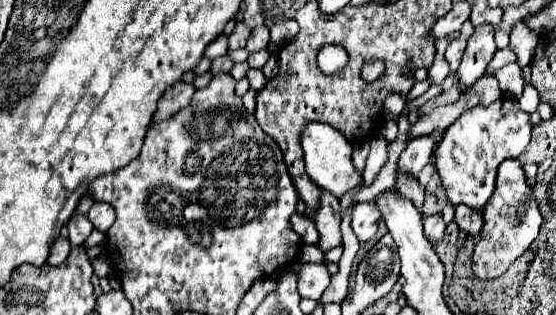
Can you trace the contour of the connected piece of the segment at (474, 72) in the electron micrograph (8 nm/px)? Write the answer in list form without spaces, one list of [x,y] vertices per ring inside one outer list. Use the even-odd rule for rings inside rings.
[[[489,23],[475,27],[463,57],[461,57],[461,65],[457,69],[459,75],[459,83],[469,87],[473,85],[479,77],[485,75],[487,69],[487,61],[491,61],[493,53],[495,53],[495,41],[493,41],[493,27]]]

